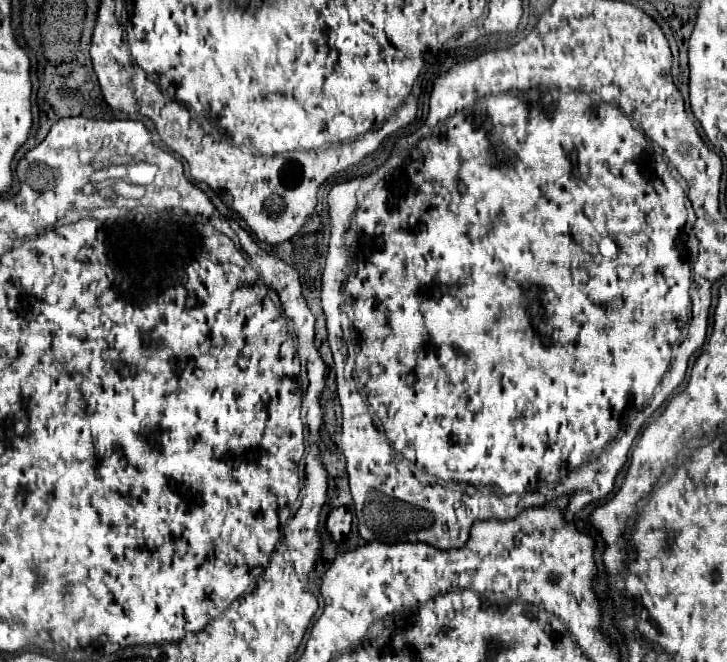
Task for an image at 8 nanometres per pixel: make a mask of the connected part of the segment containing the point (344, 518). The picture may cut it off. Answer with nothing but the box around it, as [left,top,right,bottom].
[327,507,351,541]

